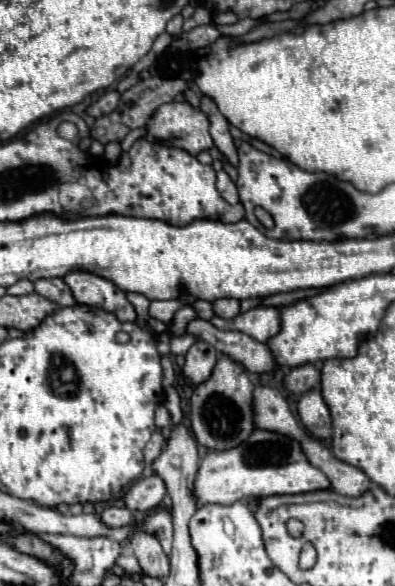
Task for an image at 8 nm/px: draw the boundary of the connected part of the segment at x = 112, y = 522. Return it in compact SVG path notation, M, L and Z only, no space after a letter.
M106 507L102 513L100 513L100 521L108 527L124 527L128 525L132 513L128 509L118 509L118 507Z

